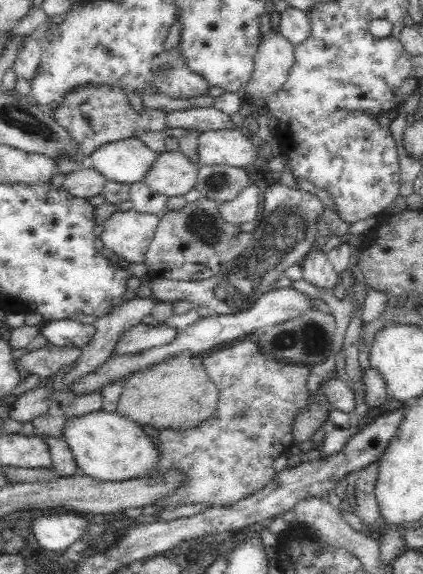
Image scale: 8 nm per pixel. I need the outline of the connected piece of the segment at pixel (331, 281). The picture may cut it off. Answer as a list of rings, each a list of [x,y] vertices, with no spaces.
[[[311,248],[305,254],[301,267],[302,279],[317,286],[317,288],[333,292],[340,281],[340,274],[334,270],[327,254],[321,248]]]

